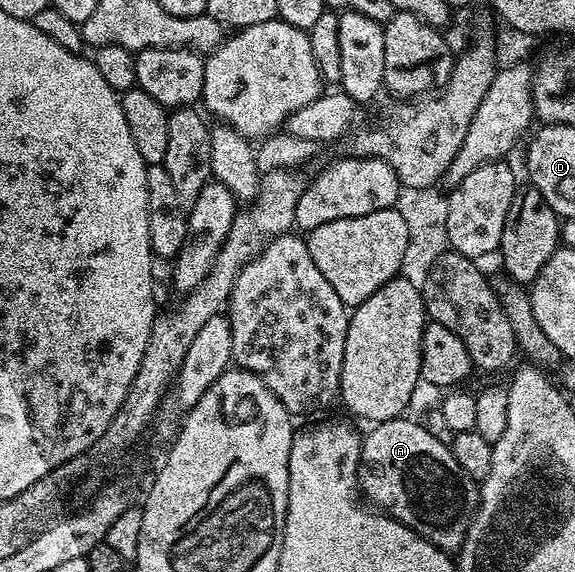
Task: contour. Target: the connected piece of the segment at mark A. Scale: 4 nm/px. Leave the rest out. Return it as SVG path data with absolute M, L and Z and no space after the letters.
M398 418L374 423L365 436L361 448L359 444L359 488L378 504L393 519L405 524L413 532L418 532L427 542L431 542L444 552L456 554L461 551L461 544L473 521L477 510L479 488L476 483L467 483L465 471L455 462L453 450L449 444L439 442L425 429L424 423Z

